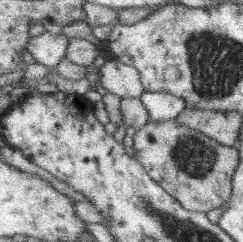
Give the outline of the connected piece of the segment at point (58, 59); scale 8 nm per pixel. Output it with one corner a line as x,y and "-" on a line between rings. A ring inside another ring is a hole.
44,32
38,37
32,37
29,41
29,51
38,64
48,67
57,67
68,56
67,51
70,39
67,39
62,33
53,35
53,33

